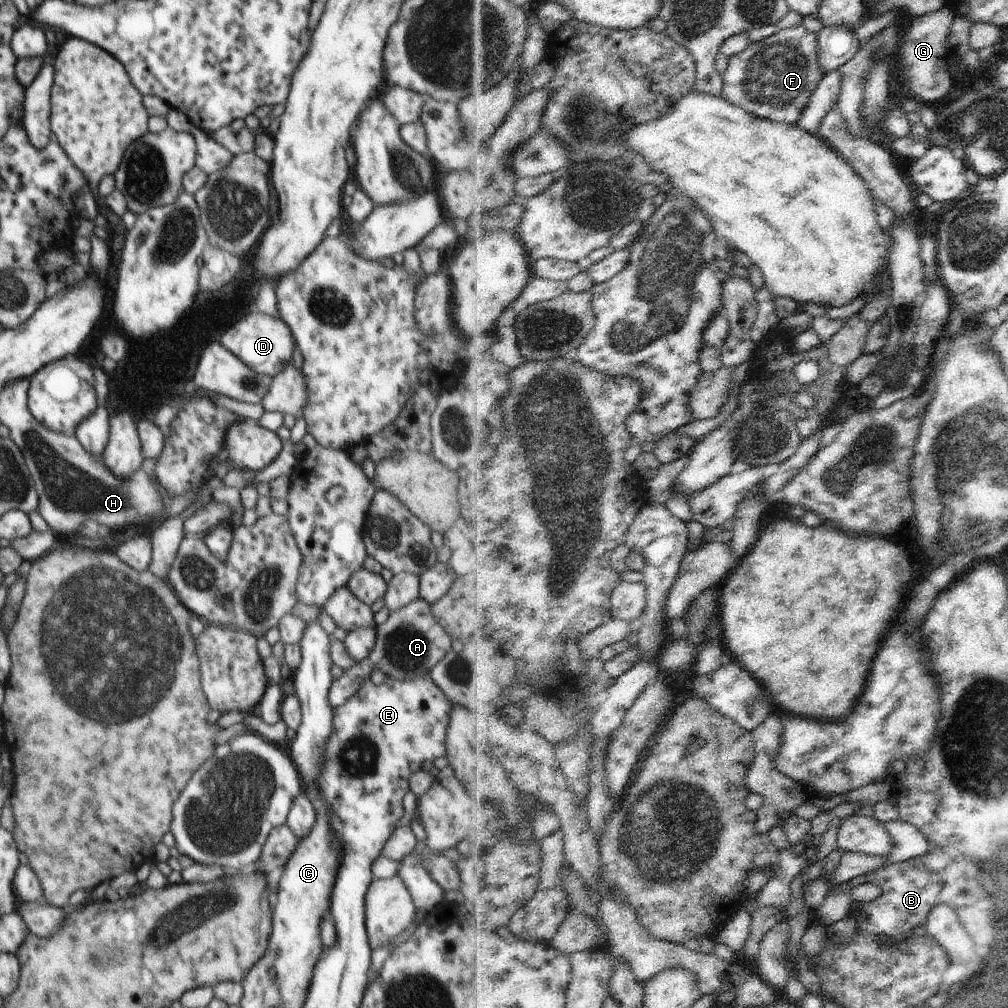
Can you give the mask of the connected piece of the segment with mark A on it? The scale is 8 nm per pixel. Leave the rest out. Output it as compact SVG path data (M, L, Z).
M422 598L413 600L400 610L390 611L389 614L386 622L375 626L377 639L367 658L357 662L352 668L345 670L340 678L332 681L328 700L333 707L342 706L351 696L354 696L362 688L364 680L370 680L370 674L374 670L381 670L385 676L396 678L396 680L428 677L429 670L432 670L448 652L459 647L438 624L431 612L431 605Z

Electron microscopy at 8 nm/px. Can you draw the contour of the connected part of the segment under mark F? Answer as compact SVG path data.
M804 24L784 29L730 58L723 76L723 97L736 106L748 109L758 118L796 123L825 79L820 60L819 34L810 32Z

